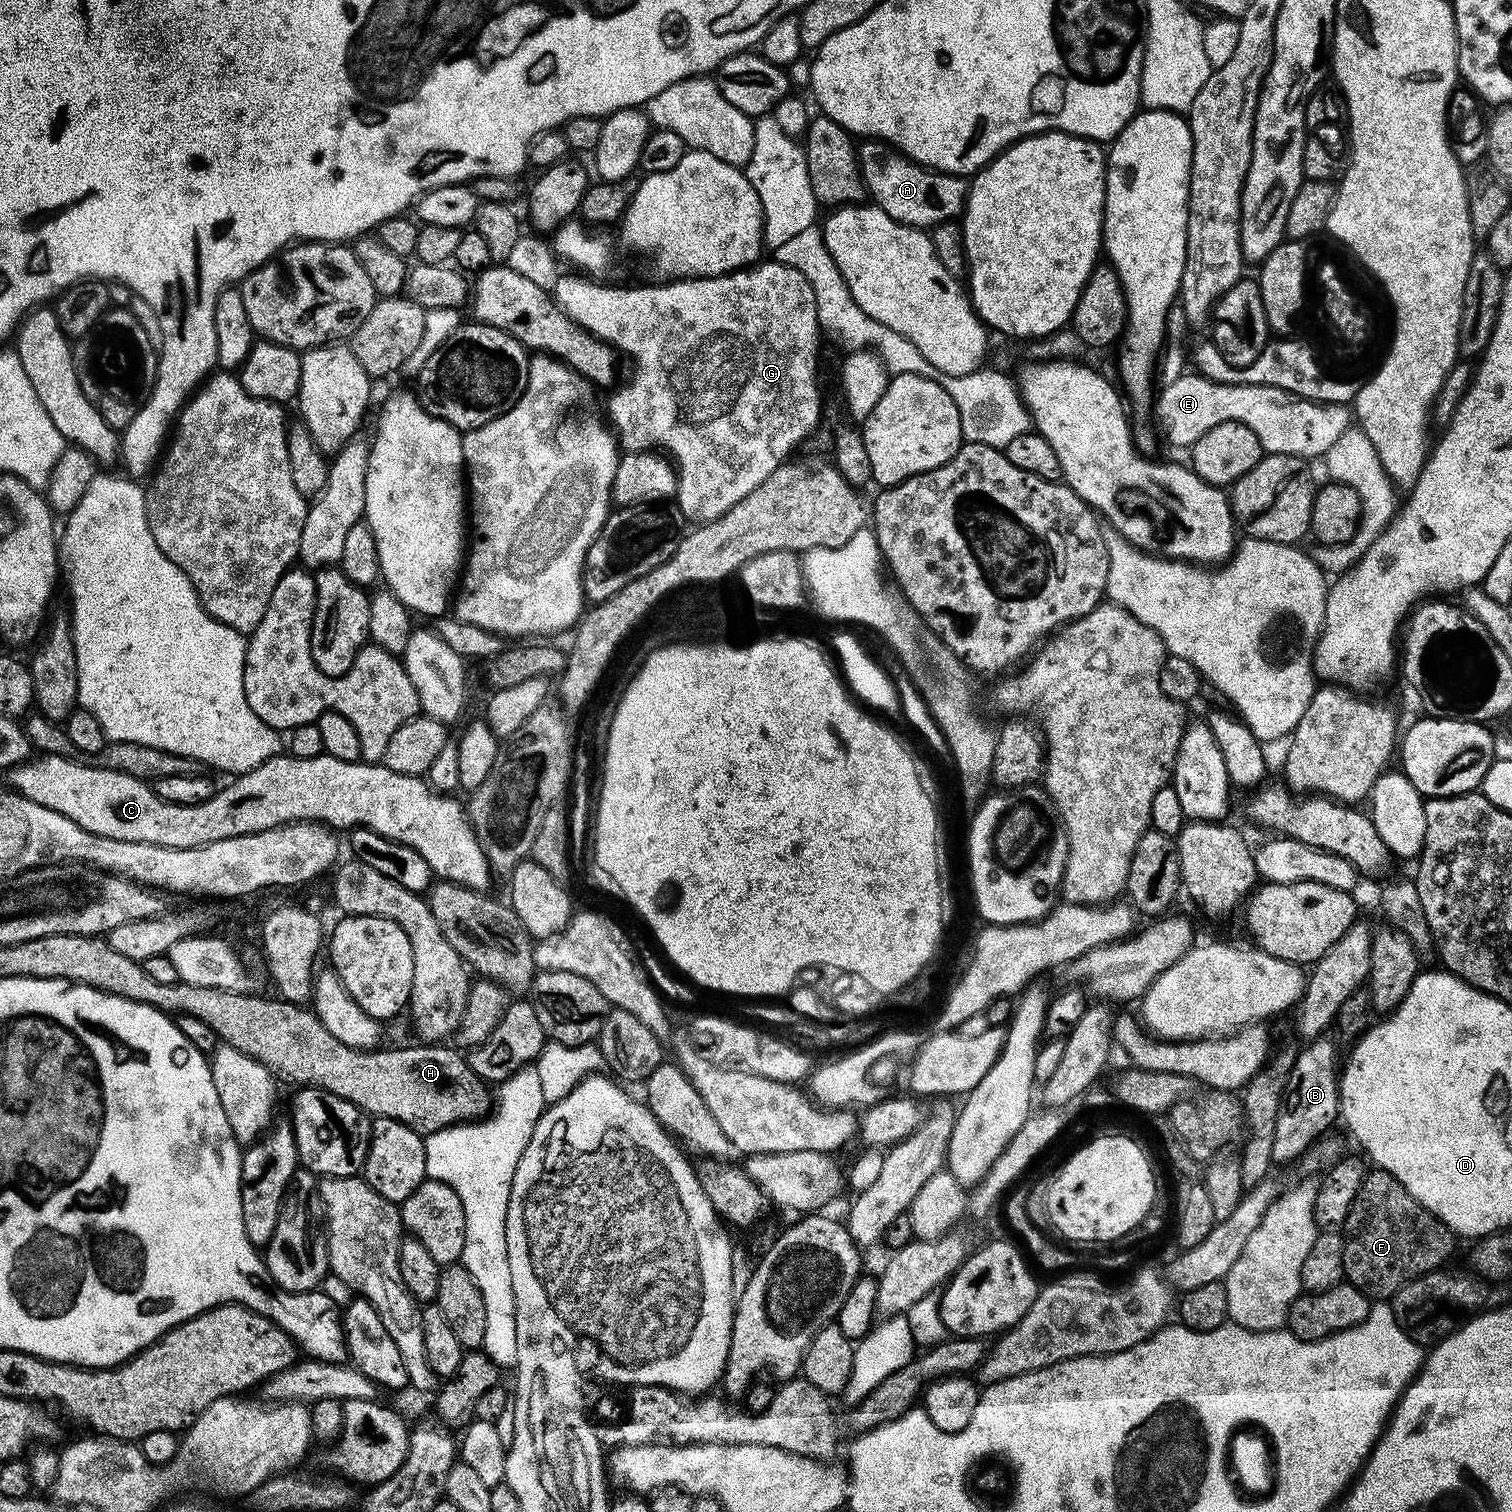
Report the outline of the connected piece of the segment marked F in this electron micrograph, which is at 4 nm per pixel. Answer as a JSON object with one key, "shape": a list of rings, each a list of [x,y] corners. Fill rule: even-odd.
{"shape":[[[1376,1168],[1369,1171],[1364,1177],[1362,1186],[1350,1206],[1350,1214],[1344,1219],[1342,1225],[1344,1237],[1344,1274],[1347,1283],[1356,1287],[1369,1298],[1377,1301],[1387,1301],[1404,1284],[1426,1275],[1428,1272],[1435,1272],[1443,1269],[1444,1264],[1452,1256],[1452,1247],[1458,1243],[1457,1237],[1438,1219],[1430,1210],[1426,1210],[1412,1197],[1386,1170]]]}

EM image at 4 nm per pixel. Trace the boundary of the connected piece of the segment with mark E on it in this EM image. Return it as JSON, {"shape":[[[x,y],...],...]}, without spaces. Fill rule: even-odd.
{"shape":[[[1199,374],[1192,376],[1177,375],[1167,381],[1168,385],[1164,389],[1159,389],[1158,395],[1154,400],[1154,413],[1156,420],[1160,423],[1160,432],[1172,444],[1187,449],[1206,430],[1212,430],[1227,420],[1242,422],[1242,426],[1250,426],[1254,434],[1258,434],[1258,442],[1268,454],[1290,454],[1291,456],[1303,456],[1305,458],[1322,458],[1338,442],[1344,431],[1350,426],[1350,412],[1340,404],[1316,404],[1315,399],[1302,400],[1293,398],[1280,388],[1274,386],[1254,386],[1253,384],[1223,384],[1207,380]]]}

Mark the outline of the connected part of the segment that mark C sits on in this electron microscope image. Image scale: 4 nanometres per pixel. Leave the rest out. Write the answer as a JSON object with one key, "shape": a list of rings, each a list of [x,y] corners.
{"shape":[[[291,754],[272,756],[254,770],[239,773],[233,784],[221,787],[206,802],[198,802],[194,806],[166,802],[158,798],[151,783],[118,770],[84,765],[79,760],[69,760],[67,756],[37,755],[17,764],[11,769],[10,776],[11,787],[21,796],[30,798],[30,802],[38,802],[38,806],[46,806],[46,810],[66,814],[70,822],[78,822],[78,826],[82,830],[90,830],[90,834],[102,834],[102,838],[114,838],[118,842],[142,842],[163,848],[201,848],[210,842],[222,842],[222,838],[258,834],[274,826],[314,820],[333,830],[368,828],[394,842],[410,846],[426,858],[437,877],[451,880],[453,884],[484,890],[494,879],[492,867],[474,834],[472,823],[468,821],[465,805],[452,800],[456,798],[451,795],[437,792],[419,776],[394,774],[394,770],[382,762],[342,762],[342,758],[325,755],[318,758],[298,758]]]}

